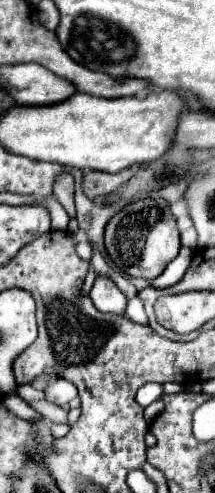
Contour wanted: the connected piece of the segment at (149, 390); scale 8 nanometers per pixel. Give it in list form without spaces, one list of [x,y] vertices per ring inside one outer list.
[[[148,382],[148,384],[144,384],[144,386],[140,386],[140,390],[138,390],[138,394],[136,394],[136,402],[142,406],[142,408],[146,408],[146,406],[150,406],[156,398],[160,398],[162,396],[162,386],[160,384],[156,384],[156,382]]]

